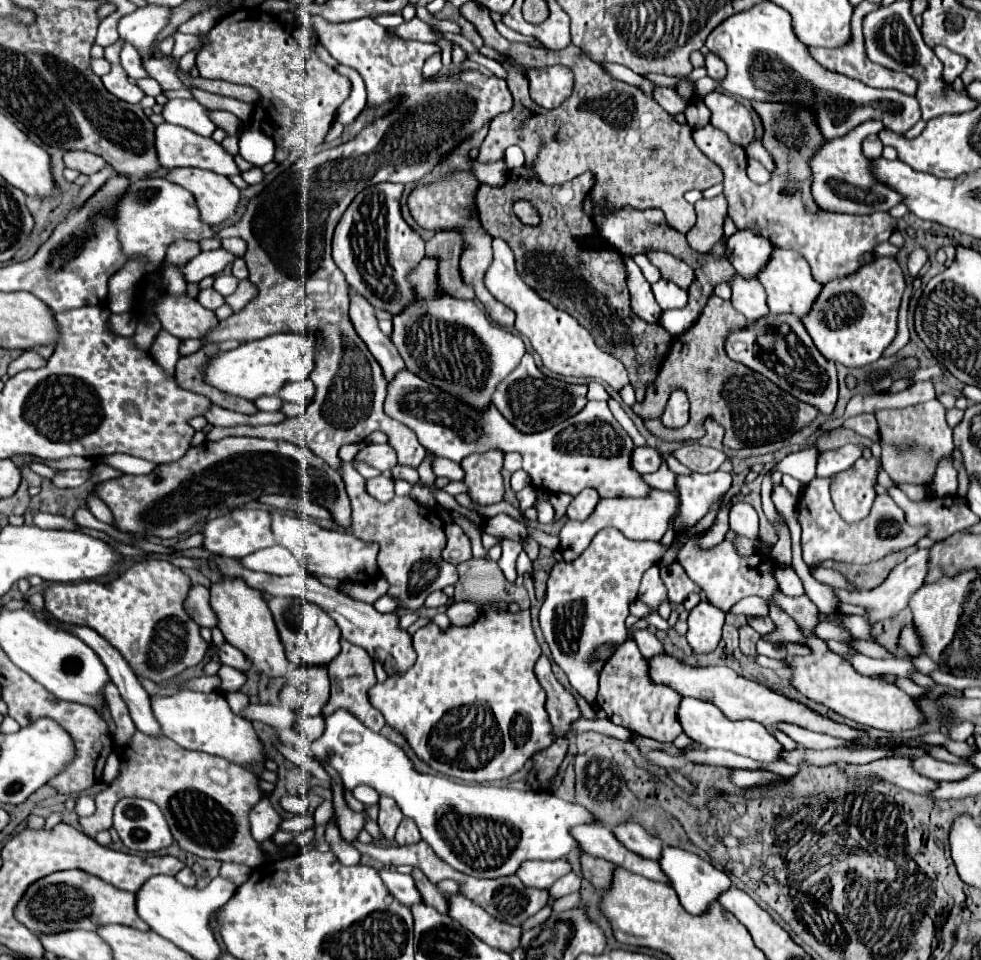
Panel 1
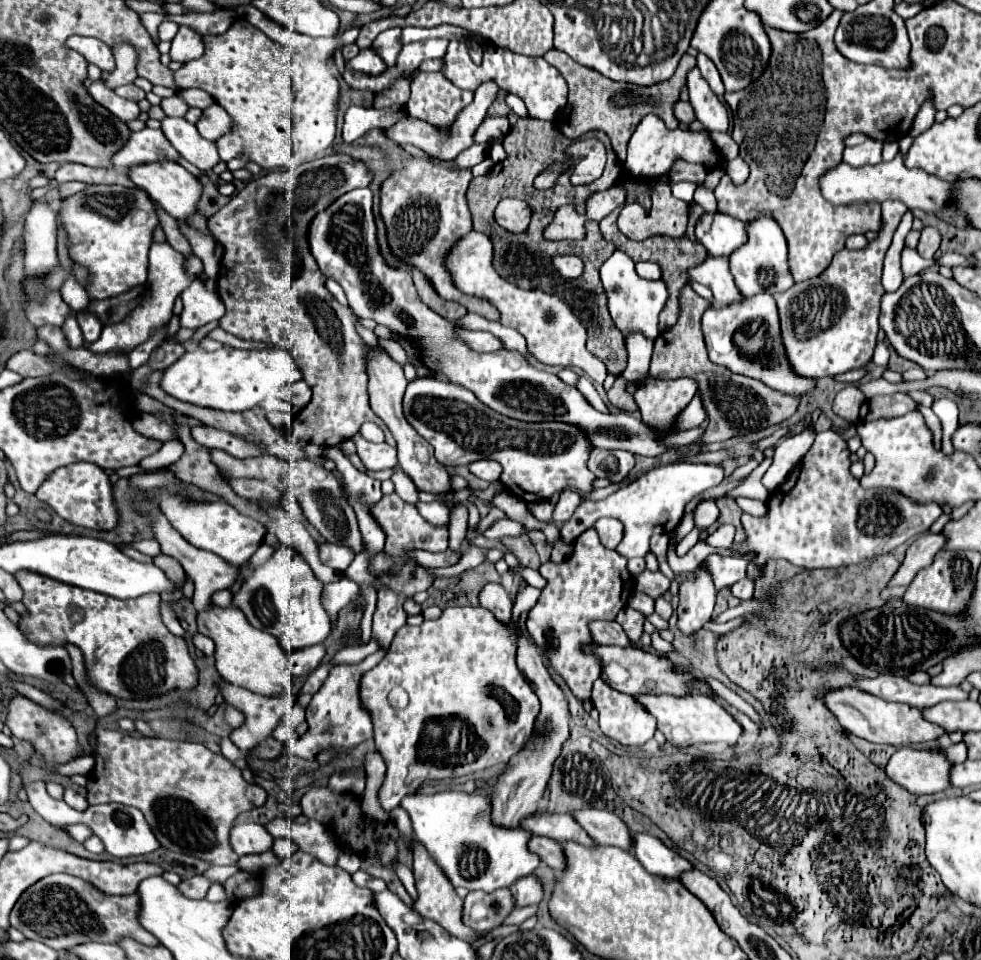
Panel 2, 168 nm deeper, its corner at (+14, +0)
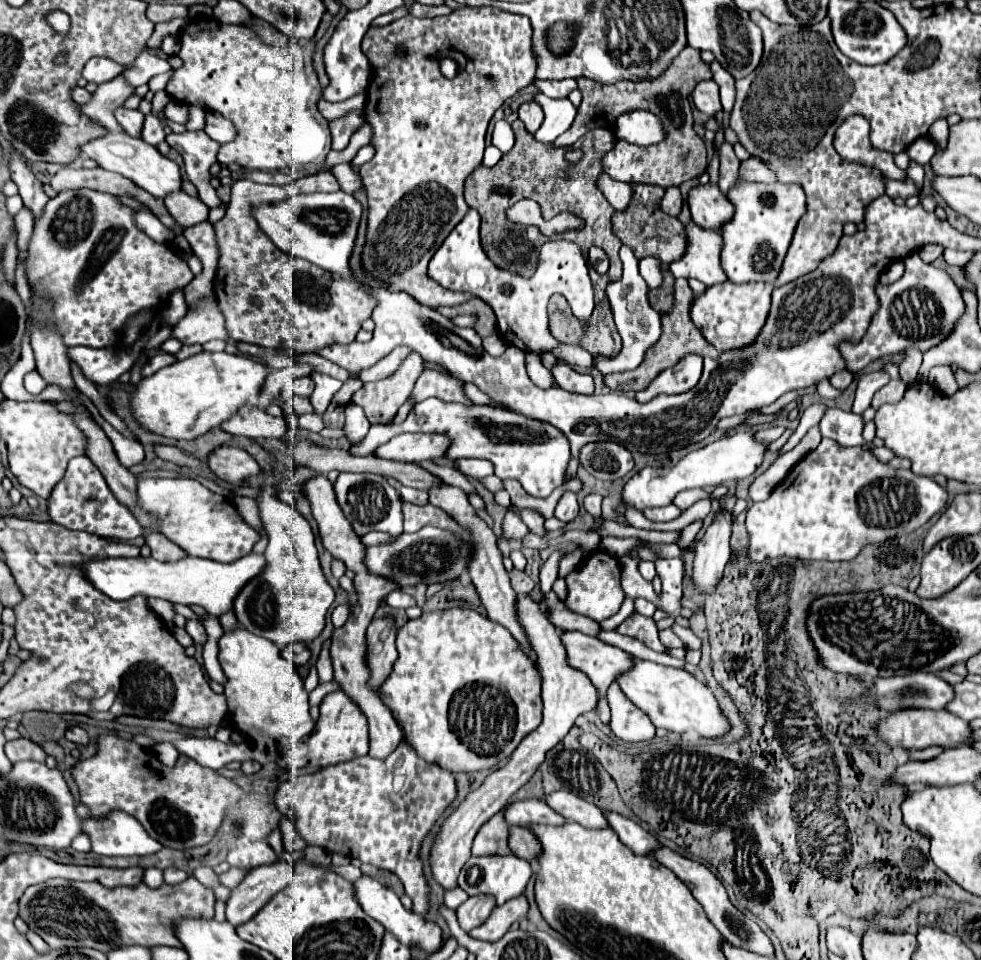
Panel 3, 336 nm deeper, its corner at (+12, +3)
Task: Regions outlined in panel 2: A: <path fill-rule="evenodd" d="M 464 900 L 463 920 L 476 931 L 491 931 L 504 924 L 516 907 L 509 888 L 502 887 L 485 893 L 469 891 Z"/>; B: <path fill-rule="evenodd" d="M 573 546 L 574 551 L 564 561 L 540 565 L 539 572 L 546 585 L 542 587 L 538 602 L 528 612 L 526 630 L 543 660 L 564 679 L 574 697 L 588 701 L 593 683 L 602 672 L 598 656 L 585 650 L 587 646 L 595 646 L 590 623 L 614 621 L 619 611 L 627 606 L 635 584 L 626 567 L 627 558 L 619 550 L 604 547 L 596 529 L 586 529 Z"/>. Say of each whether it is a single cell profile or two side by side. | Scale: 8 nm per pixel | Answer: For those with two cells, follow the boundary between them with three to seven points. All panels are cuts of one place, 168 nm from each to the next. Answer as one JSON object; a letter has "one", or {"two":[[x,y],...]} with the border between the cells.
{"A":"one","B":"one"}

